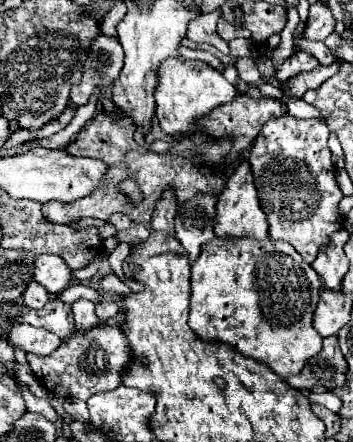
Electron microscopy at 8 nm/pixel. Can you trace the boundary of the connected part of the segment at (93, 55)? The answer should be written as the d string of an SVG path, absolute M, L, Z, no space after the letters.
M99 34L89 48L81 82L71 88L71 102L75 102L77 106L87 104L95 88L105 90L107 86L111 86L119 78L119 72L123 68L123 56L125 54L119 40Z

